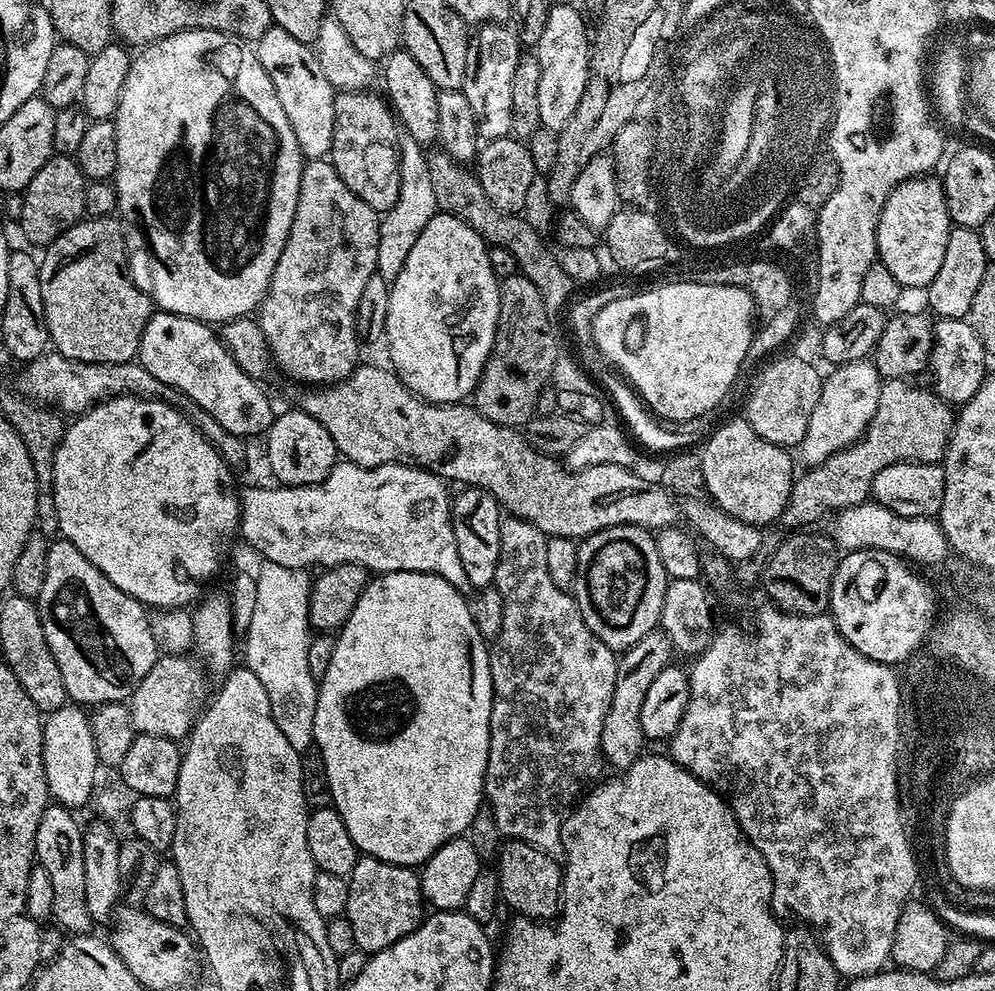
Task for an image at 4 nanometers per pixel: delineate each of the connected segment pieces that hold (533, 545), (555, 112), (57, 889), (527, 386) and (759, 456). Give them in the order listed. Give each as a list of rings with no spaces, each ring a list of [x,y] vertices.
[[[504,518],[500,521],[500,537],[502,538],[502,546],[498,558],[495,586],[504,599],[504,613],[502,614],[502,634],[495,640],[494,647],[490,652],[492,709],[490,710],[490,750],[488,751],[486,774],[484,775],[484,794],[486,803],[492,808],[494,819],[498,822],[498,830],[503,832],[505,837],[530,842],[542,849],[543,852],[556,854],[561,851],[560,831],[564,825],[564,817],[577,803],[581,793],[597,779],[595,776],[603,768],[606,768],[604,751],[600,749],[600,739],[602,738],[602,726],[606,722],[606,710],[610,710],[614,698],[618,656],[613,649],[607,648],[593,634],[590,626],[586,626],[586,622],[582,622],[582,610],[578,610],[575,595],[572,592],[563,592],[558,586],[554,586],[554,581],[550,579],[550,569],[546,567],[548,537],[545,536],[544,532],[538,530],[538,526],[534,526],[525,520]]]
[[[553,3],[542,38],[538,38],[538,42],[534,45],[540,67],[538,78],[540,127],[548,128],[557,134],[562,130],[562,126],[566,126],[566,122],[570,122],[570,114],[578,110],[578,102],[582,102],[582,94],[588,89],[590,32],[586,30],[585,15],[576,6],[575,8],[570,4]]]
[[[49,803],[48,809],[42,814],[42,822],[38,822],[36,835],[35,863],[47,870],[52,879],[54,890],[54,910],[52,920],[65,933],[72,936],[83,936],[91,933],[94,921],[90,909],[86,906],[86,866],[82,859],[82,842],[84,833],[82,824],[76,821],[77,813],[62,804]]]
[[[517,274],[505,276],[500,280],[500,317],[494,329],[492,352],[484,361],[484,369],[477,379],[474,393],[474,407],[483,416],[490,418],[490,422],[507,428],[519,429],[527,425],[537,411],[536,403],[540,400],[540,391],[543,390],[548,375],[555,370],[556,359],[560,356],[556,336],[552,333],[552,320],[553,317],[542,302],[542,294],[538,286],[530,282],[530,278]]]
[[[747,419],[726,421],[705,442],[699,458],[704,475],[703,491],[726,516],[757,526],[772,524],[775,520],[777,523],[783,517],[792,493],[793,453],[774,442],[766,442],[766,438],[749,426]]]

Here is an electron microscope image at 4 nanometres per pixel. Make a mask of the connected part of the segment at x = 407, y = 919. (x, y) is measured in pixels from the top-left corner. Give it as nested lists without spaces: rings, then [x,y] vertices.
[[[361,855],[346,879],[348,897],[344,915],[354,930],[354,942],[359,951],[381,952],[419,928],[420,921],[425,919],[426,901],[420,891],[420,878],[411,867]]]

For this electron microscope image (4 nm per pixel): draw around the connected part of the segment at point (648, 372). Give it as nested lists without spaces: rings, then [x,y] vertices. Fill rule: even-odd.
[[[690,278],[676,280],[673,284],[660,284],[645,292],[635,292],[599,310],[591,325],[591,343],[661,421],[685,422],[707,417],[711,408],[723,402],[740,367],[748,360],[747,351],[750,350],[754,335],[754,325],[748,321],[754,316],[752,295],[738,286],[699,284]],[[639,316],[644,319],[644,344],[627,348],[620,337],[620,328],[626,327],[628,320],[636,320]]]

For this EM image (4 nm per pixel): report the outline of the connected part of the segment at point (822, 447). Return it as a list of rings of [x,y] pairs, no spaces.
[[[871,359],[855,360],[849,364],[833,367],[831,371],[832,373],[829,376],[827,373],[823,377],[818,403],[814,405],[814,411],[810,414],[810,422],[806,425],[806,438],[802,438],[802,442],[798,446],[798,460],[799,463],[801,460],[804,466],[812,466],[808,464],[827,465],[831,456],[837,456],[845,448],[851,448],[863,436],[864,431],[868,429],[868,423],[876,417],[876,411],[878,410],[882,377]]]

